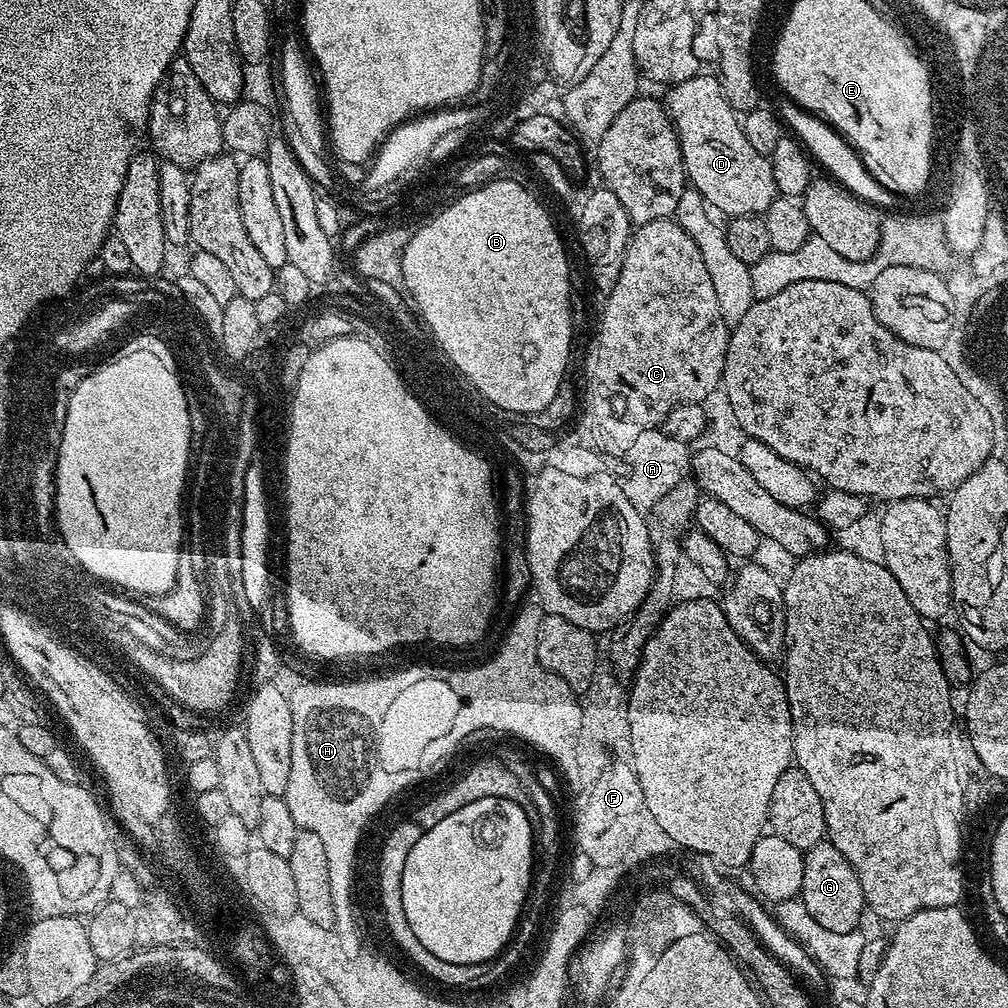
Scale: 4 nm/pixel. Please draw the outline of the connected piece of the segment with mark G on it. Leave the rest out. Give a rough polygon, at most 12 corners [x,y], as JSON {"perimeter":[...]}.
{"perimeter":[[831,842],[803,853],[798,899],[818,926],[857,931],[866,908]]}

